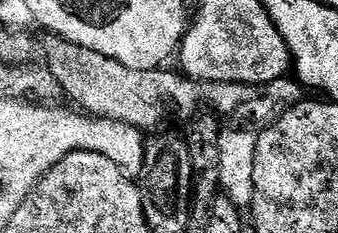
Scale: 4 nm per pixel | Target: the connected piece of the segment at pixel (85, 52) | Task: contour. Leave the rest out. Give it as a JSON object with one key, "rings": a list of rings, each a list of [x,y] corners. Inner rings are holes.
{"rings":[[[50,35],[45,39],[45,60],[48,67],[60,83],[63,94],[67,98],[70,96],[79,105],[75,105],[79,110],[85,111],[91,117],[119,121],[143,131],[156,128],[165,117],[172,116],[174,112],[178,112],[182,117],[193,118],[199,112],[198,104],[205,97],[210,104],[207,106],[217,113],[219,118],[235,117],[238,120],[235,122],[258,125],[254,127],[275,125],[283,115],[302,104],[304,100],[303,86],[289,76],[260,86],[215,81],[203,88],[193,79],[187,79],[177,72],[169,73],[169,68],[166,67],[129,69],[116,59],[108,59],[88,47],[74,45],[71,41],[65,41],[63,37]]]}

